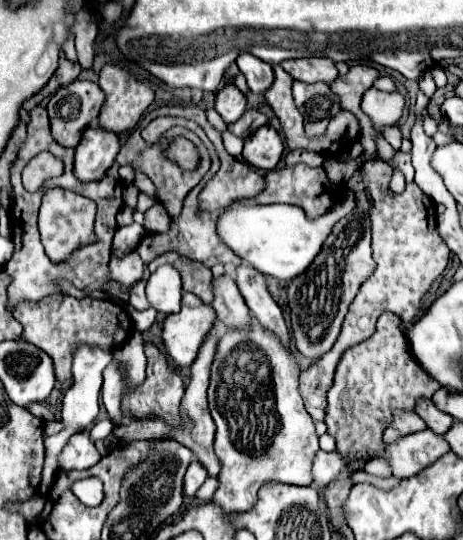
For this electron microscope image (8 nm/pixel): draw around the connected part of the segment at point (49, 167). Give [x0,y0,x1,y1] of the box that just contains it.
[23,151,65,193]

